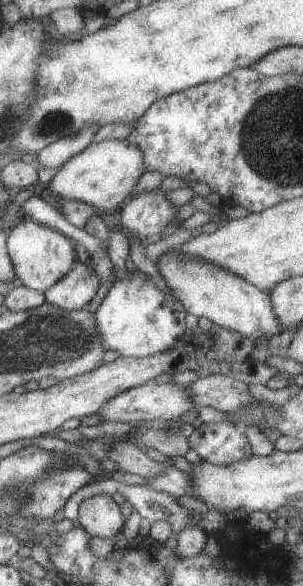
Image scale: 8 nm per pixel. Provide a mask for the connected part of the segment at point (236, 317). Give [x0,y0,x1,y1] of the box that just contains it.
[155,246,284,340]

